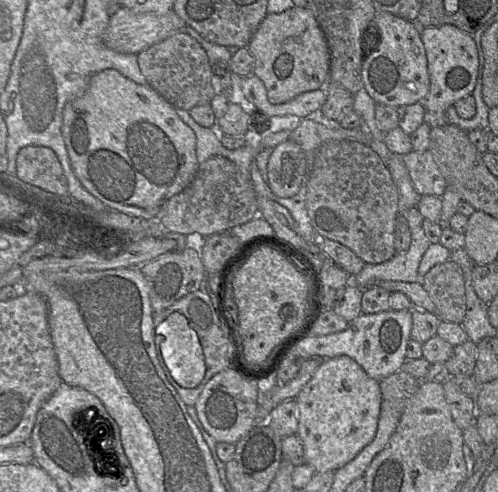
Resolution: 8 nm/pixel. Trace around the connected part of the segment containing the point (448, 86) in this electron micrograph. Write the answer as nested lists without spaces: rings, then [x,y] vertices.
[[[453,25],[424,28],[420,36],[428,62],[429,91],[421,102],[427,112],[445,112],[454,103],[472,95],[478,77],[478,54],[473,34]]]

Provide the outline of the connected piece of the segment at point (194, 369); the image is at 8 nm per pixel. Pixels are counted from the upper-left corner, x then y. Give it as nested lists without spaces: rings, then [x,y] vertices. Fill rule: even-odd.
[[[171,313],[155,328],[157,357],[161,353],[172,378],[184,388],[194,388],[202,381],[206,364],[197,333],[190,327],[188,320],[180,313]]]

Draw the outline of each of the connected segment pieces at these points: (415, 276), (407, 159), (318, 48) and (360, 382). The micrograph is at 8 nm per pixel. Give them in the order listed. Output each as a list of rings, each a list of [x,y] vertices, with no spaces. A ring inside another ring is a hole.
[[[417,208],[400,212],[409,225],[411,242],[404,252],[397,252],[391,259],[371,264],[365,263],[362,270],[350,276],[348,285],[357,285],[365,289],[373,281],[395,280],[403,282],[420,282],[419,265],[421,259],[430,246],[430,241],[423,230],[423,216]]]
[[[412,150],[405,154],[403,159],[412,184],[420,195],[442,196],[448,183],[429,150]]]
[[[293,6],[280,13],[268,13],[253,34],[248,49],[254,58],[252,74],[264,83],[272,104],[323,89],[330,82],[329,49],[320,26],[305,7]]]
[[[348,356],[324,358],[295,401],[296,435],[303,444],[306,464],[315,472],[343,467],[375,437],[382,404],[380,383]]]

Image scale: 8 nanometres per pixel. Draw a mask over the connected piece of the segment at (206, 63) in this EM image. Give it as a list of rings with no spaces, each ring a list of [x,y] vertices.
[[[186,32],[174,34],[137,54],[138,65],[150,86],[175,109],[190,110],[210,104],[216,93],[212,85],[212,67],[206,51]]]

